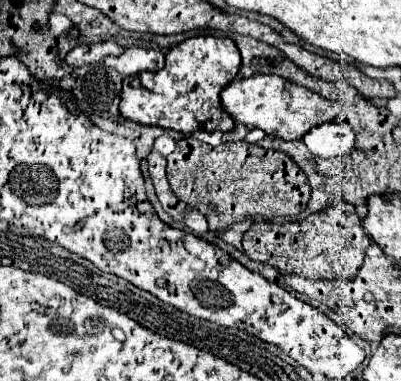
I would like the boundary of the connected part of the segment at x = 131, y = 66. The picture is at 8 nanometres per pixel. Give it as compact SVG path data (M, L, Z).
M127 48L121 56L105 58L105 66L121 72L123 78L135 76L137 72L157 72L165 66L165 56L159 50Z

